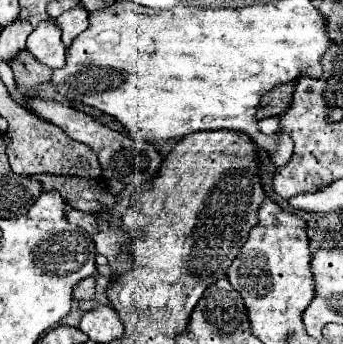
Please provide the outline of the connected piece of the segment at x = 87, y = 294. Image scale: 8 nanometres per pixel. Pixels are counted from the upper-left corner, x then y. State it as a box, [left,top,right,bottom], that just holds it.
[72,278,94,300]

